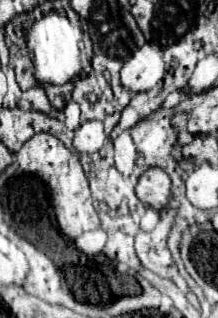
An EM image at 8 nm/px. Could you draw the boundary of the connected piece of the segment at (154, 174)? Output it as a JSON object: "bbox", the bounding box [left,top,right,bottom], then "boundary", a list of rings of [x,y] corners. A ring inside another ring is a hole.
{"bbox":[137,167,171,209],"boundary":[[[159,167],[147,169],[139,177],[137,197],[153,209],[165,209],[169,199],[171,199],[171,179],[169,179],[169,175]]]}

